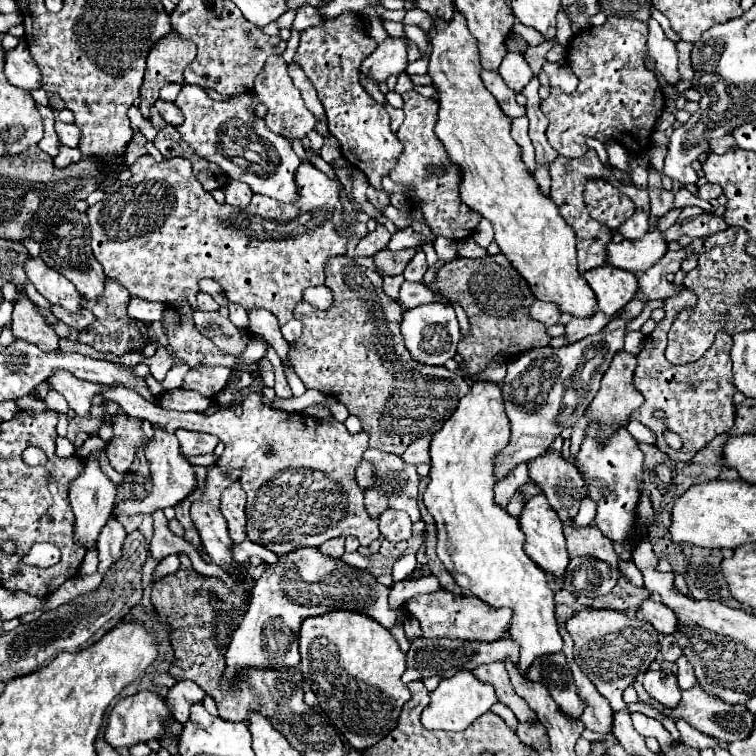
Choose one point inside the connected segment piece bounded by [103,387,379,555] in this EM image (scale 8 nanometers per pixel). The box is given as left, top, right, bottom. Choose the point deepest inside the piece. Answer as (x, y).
(298, 472)

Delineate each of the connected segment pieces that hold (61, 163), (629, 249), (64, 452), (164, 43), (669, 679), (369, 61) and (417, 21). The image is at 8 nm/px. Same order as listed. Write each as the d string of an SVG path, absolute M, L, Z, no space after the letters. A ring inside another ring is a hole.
M61 145L59 147L59 155L53 159L53 163L55 163L55 167L67 167L71 163L77 163L79 159L83 159L79 149L69 149L69 147Z
M659 227L639 239L623 239L621 243L607 243L605 247L605 263L631 271L643 273L653 267L667 251L667 243L663 243Z
M58 436L56 439L55 455L59 455L59 457L71 457L73 453L75 453L73 443L66 437Z
M177 33L165 35L155 43L147 55L145 79L141 85L140 95L143 101L139 104L141 113L149 117L149 107L159 97L159 91L167 83L183 83L183 69L191 59L195 59L197 47L191 39L183 39Z
M649 669L643 677L643 687L663 707L677 707L681 701L681 689L677 685L677 677L667 669L659 671Z
M387 37L363 61L361 73L371 75L377 83L383 83L389 75L403 73L405 67L407 67L407 45L405 45L405 39Z
M409 9L407 15L405 15L405 23L413 23L413 25L421 27L421 29L427 31L427 33L429 33L431 29L435 29L433 19L431 19L429 15L425 15L425 11L419 11L419 9Z

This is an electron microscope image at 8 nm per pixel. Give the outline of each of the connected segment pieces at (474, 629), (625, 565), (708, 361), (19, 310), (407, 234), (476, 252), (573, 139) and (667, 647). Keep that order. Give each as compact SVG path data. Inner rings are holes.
M435 591L427 595L417 595L405 603L409 615L417 617L423 629L423 637L449 637L467 641L497 641L509 631L513 611L507 607L491 607L477 597L457 597L449 591Z
M619 560L618 567L622 574L627 577L633 584L644 587L644 580L642 573L635 566L633 561Z
M683 289L679 295L665 299L665 319L657 323L653 333L645 339L641 353L637 355L637 367L635 367L635 387L639 393L645 397L645 403L631 413L631 419L643 423L657 435L657 447L667 453L671 459L677 461L689 461L699 453L701 449L707 447L707 443L721 435L727 433L733 427L735 419L735 407L733 407L733 395L735 387L731 387L731 335L719 331L715 337L713 347L695 363L675 367L667 363L665 359L665 345L667 345L667 331L675 319L677 313L685 309L693 309L695 305L695 295L689 289ZM655 411L663 411L665 419L657 419ZM673 431L683 439L683 449L673 451L667 447L663 433Z
M23 295L13 309L13 335L37 345L41 351L59 351L59 337L39 315L37 307Z
M411 227L409 229L405 229L405 231L397 231L393 237L391 237L391 241L389 241L389 249L393 249L393 251L399 251L399 249L407 249L407 247L421 247L423 243L433 243L433 241L427 241L423 235L419 235L419 233L415 233Z
M467 237L467 239L461 239L461 241L457 243L457 253L459 253L459 257L477 259L477 257L483 257L483 255L485 255L485 249L481 249L471 237Z
M607 17L607 21L601 27L589 27L571 37L567 45L567 57L569 57L567 63L579 79L577 91L565 93L559 87L551 87L549 97L541 101L541 111L549 119L545 131L547 141L559 155L581 157L589 149L585 145L587 137L599 139L603 145L621 143L629 153L643 153L649 149L655 123L665 107L665 99L655 79L655 73L651 73L643 65L647 53L647 35L649 35L649 27L643 21L625 19L625 17Z
M665 635L663 637L663 641L661 641L661 655L663 655L665 661L677 661L683 655L683 651L677 645L677 641L675 641L673 635Z

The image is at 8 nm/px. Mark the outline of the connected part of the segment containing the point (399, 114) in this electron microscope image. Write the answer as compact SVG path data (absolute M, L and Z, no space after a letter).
M385 103L383 107L385 107L385 111L387 111L387 113L389 113L389 117L391 117L391 131L393 131L393 133L397 133L399 125L401 125L401 123L403 123L403 119L405 119L403 111L399 111L399 109L393 109L389 103Z

